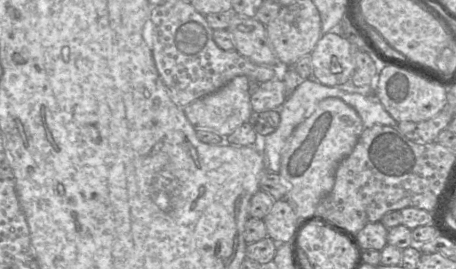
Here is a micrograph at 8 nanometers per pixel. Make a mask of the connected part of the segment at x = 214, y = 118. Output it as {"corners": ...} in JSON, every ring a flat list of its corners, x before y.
{"corners":[[237,76,218,91,190,103,183,108,183,111,196,130,208,130,221,136,228,136,243,123,249,121,253,112,250,98,248,77]]}

